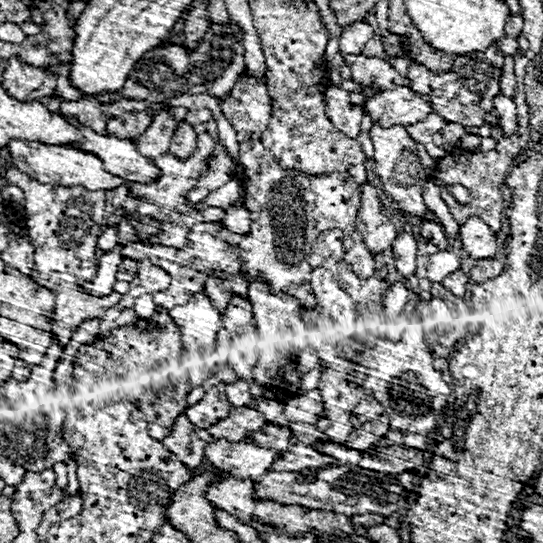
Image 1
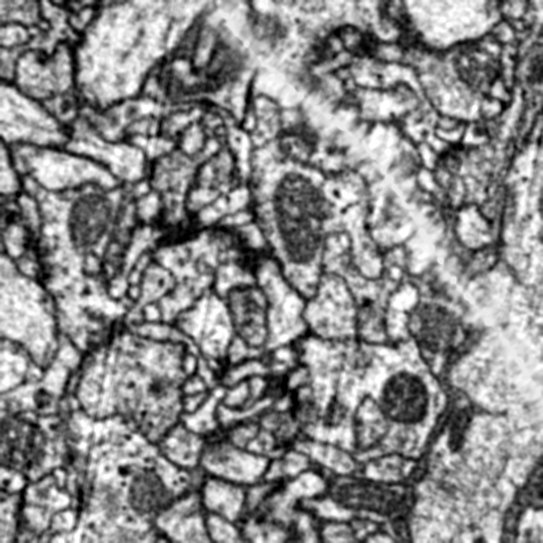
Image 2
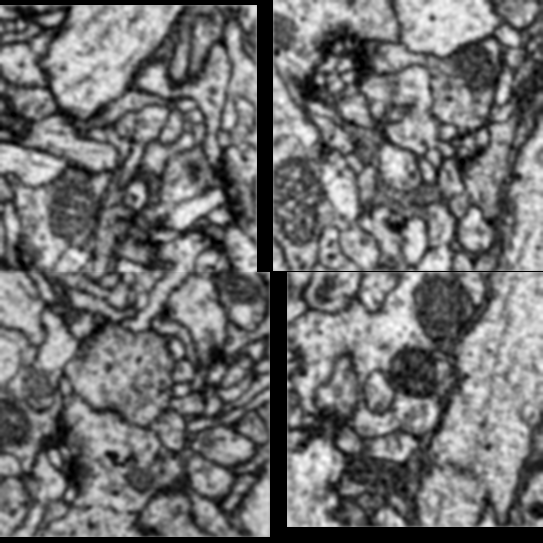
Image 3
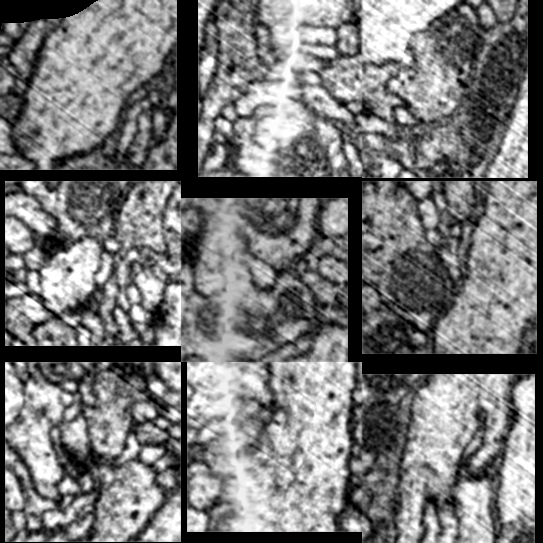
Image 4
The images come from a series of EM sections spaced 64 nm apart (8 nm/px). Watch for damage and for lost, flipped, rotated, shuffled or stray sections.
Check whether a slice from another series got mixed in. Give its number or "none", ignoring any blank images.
none

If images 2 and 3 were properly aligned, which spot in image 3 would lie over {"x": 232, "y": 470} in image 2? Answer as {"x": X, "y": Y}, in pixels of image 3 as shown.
{"x": 225, "y": 457}

